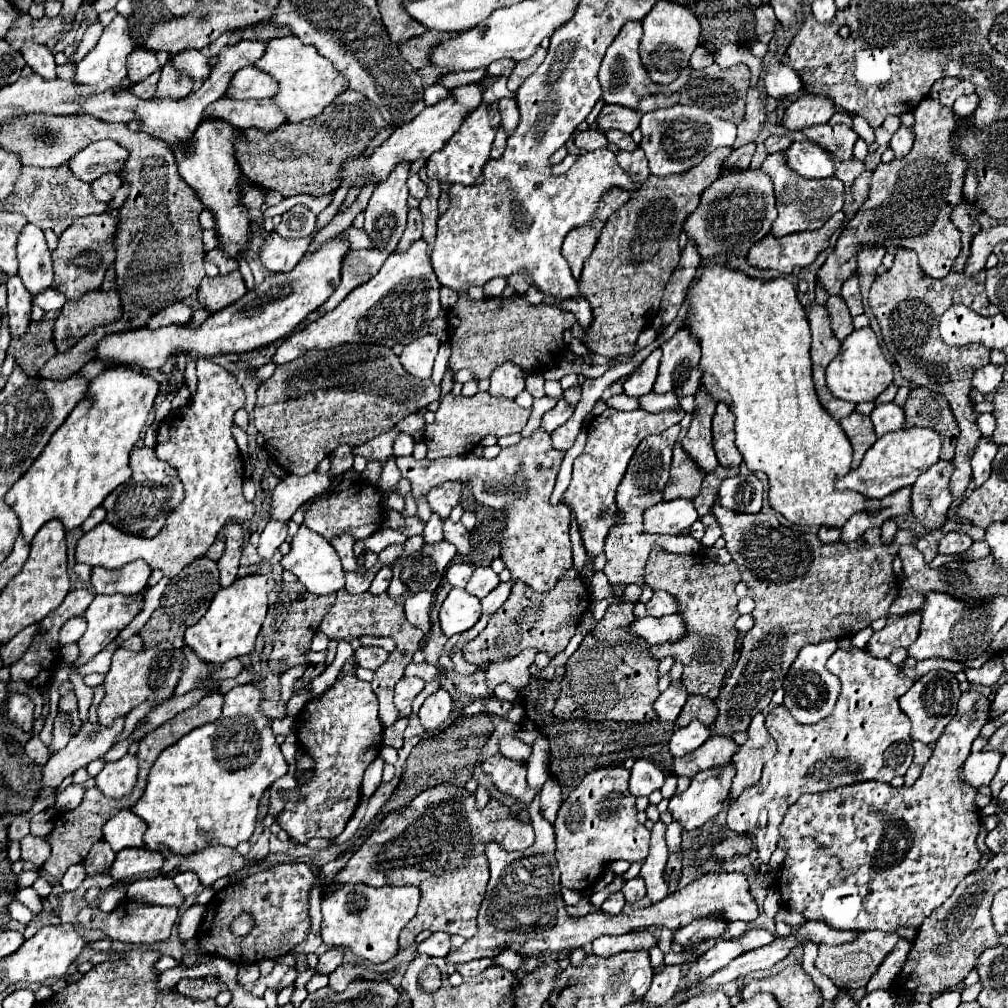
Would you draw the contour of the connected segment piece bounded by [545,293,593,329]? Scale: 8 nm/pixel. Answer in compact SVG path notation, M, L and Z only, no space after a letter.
M577 293L577 297L567 297L565 301L561 301L561 297L545 297L545 303L571 311L577 317L577 321L579 321L579 325L583 329L587 329L589 323L591 323L591 319L593 319L589 301L585 301L585 297L581 297L579 293Z

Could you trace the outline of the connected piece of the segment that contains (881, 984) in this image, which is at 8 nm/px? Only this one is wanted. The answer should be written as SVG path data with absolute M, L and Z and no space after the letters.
M899 939L899 943L895 945L895 949L883 959L883 963L879 965L877 973L871 977L871 981L867 983L867 991L875 991L875 989L889 989L893 985L893 981L897 979L907 953L911 949L911 941L909 939Z

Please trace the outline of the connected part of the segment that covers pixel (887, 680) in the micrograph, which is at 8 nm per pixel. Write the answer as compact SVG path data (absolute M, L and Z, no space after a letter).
M849 647L849 649L837 649L829 661L827 669L841 679L841 693L837 697L837 705L829 717L819 721L817 725L801 725L793 721L793 715L785 709L785 705L777 705L769 711L765 717L765 727L769 735L777 743L777 753L771 757L765 767L761 781L741 793L741 797L729 807L727 811L727 827L737 831L737 833L751 833L757 845L759 859L763 861L759 871L763 875L769 875L769 885L775 885L773 873L767 869L769 859L773 851L777 849L779 841L779 825L787 813L787 809L805 793L821 793L821 791L831 791L849 783L859 783L859 781L881 781L889 783L897 775L905 775L911 761L913 761L913 739L909 735L911 721L909 717L899 709L899 697L913 687L913 679L903 675L899 667L889 663L889 659L875 659L869 657L867 651Z

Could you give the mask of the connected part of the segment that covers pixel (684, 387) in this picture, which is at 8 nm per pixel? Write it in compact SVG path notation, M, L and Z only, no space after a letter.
M689 327L679 329L669 341L661 345L661 350L663 353L653 391L673 391L679 397L693 395L701 381L701 347L697 345L697 339L691 337Z

